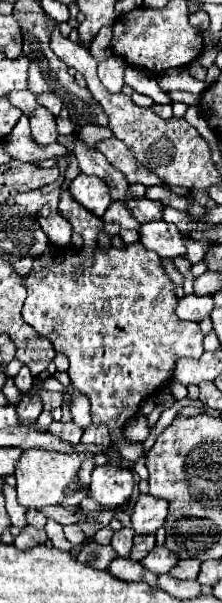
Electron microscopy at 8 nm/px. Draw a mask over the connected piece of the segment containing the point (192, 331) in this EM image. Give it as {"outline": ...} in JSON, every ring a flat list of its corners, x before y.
{"outline":[[132,243,122,249,108,247,106,251,96,245,92,261,82,261,78,249,52,245,52,261,46,263,36,257,32,271,24,277,24,287,28,291,22,309,24,321,50,339,56,353,68,357,68,375,72,385,90,399,92,421,106,423,112,429,114,447,122,455,124,465,132,467,142,455,142,445,122,439,124,423,138,414,144,399,152,397,156,389,162,389,172,379,180,357,200,357,204,353,200,325,196,321,180,321,174,313,178,303,176,287,166,275,162,257,144,249,140,243]]}

